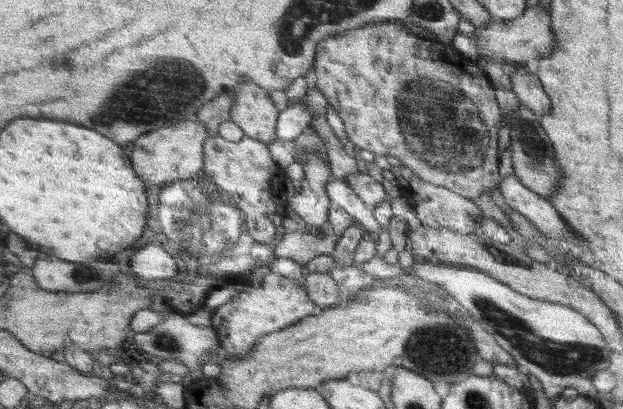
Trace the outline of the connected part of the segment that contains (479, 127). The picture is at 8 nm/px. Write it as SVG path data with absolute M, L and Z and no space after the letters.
M393 21L373 22L320 42L312 70L316 75L315 86L328 99L332 108L338 112L348 140L353 142L358 149L369 150L378 156L384 156L384 154L395 156L401 164L412 170L422 180L447 188L471 200L476 199L501 181L498 173L499 132L503 127L503 122L501 121L501 110L495 95L495 88L486 73L481 69L479 70L474 62L466 60L465 55L452 45L419 38L404 25L396 24Z

